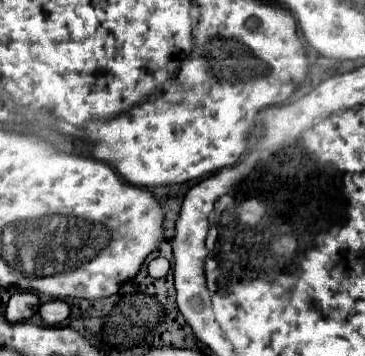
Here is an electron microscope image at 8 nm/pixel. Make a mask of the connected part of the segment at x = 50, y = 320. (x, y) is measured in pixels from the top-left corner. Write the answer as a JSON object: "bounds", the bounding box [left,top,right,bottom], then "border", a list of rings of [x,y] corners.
{"bounds":[39,300,69,326],"border":[[[51,300],[39,308],[39,314],[47,326],[57,326],[69,316],[69,306],[63,300]]]}

